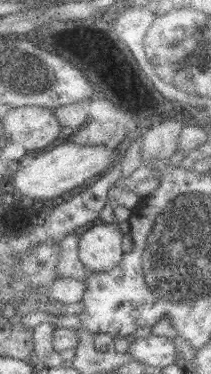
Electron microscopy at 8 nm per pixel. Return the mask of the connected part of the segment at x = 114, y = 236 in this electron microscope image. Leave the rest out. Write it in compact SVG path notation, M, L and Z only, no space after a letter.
M117 222L92 224L79 238L78 255L86 269L105 272L119 265L123 258L124 226Z

